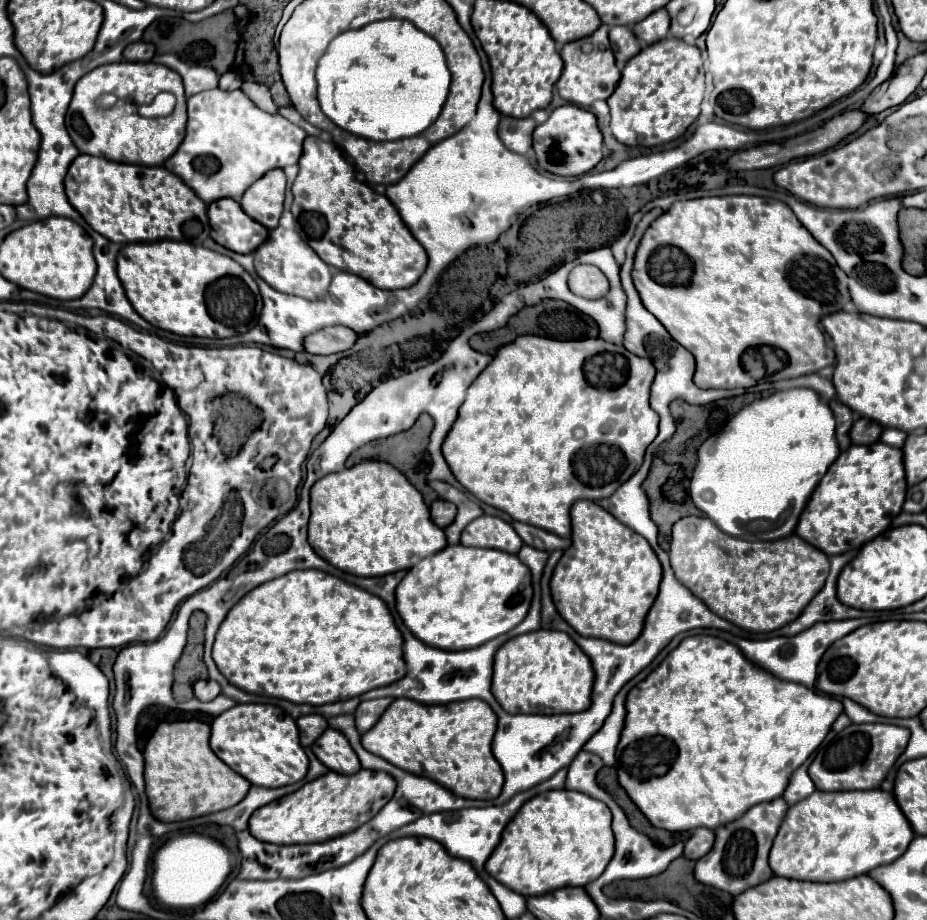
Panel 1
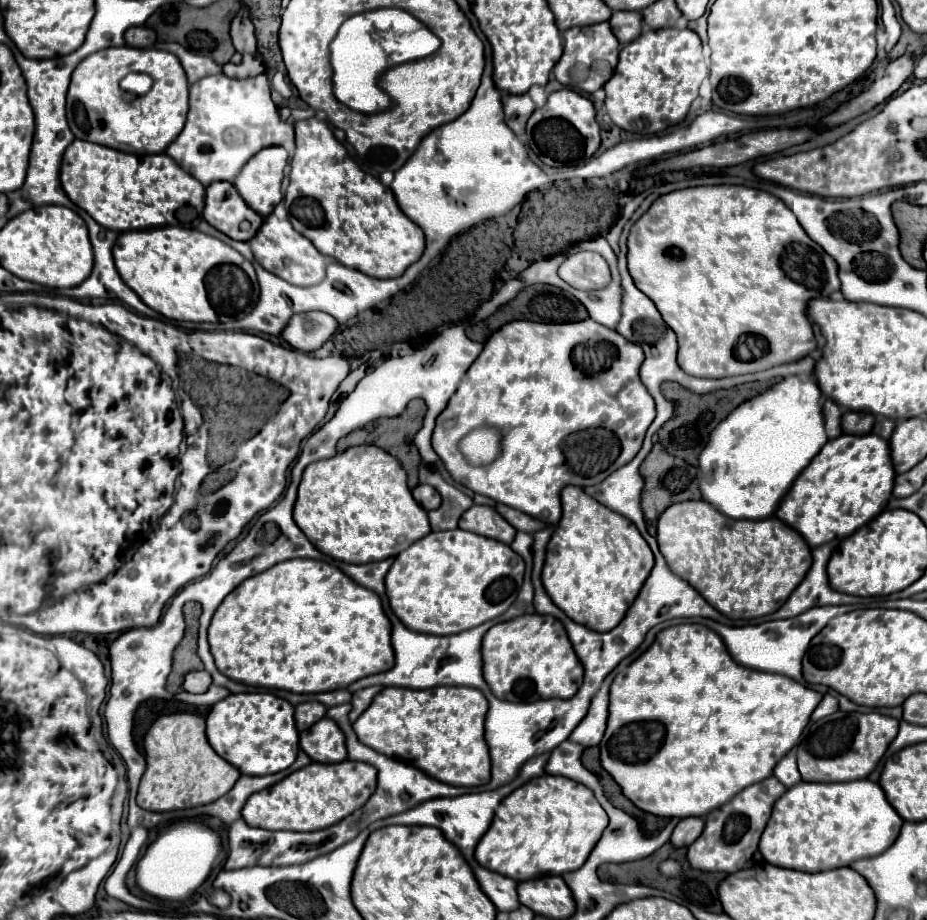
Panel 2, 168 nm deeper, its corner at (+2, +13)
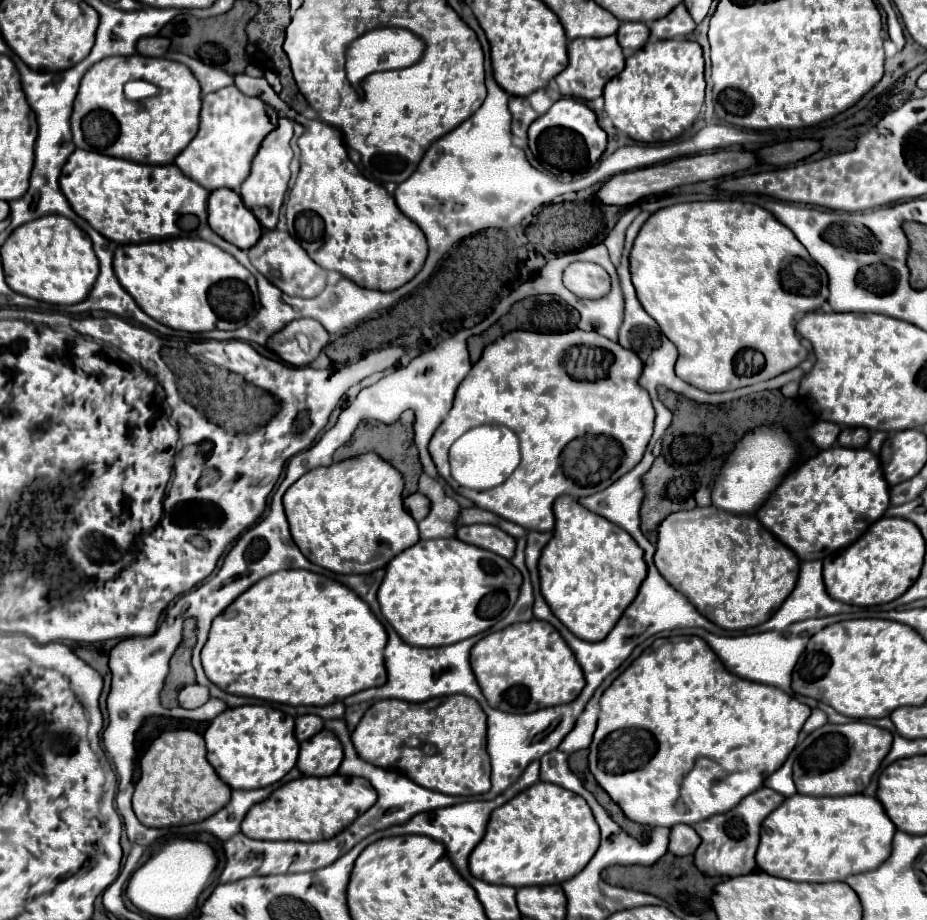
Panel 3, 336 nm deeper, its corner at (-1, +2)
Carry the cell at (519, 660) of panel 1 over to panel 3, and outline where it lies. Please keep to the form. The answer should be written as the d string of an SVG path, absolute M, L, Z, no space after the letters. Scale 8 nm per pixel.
M542 620L510 624L476 642L470 652L476 682L492 708L502 712L536 712L572 702L584 688L584 674L556 628Z

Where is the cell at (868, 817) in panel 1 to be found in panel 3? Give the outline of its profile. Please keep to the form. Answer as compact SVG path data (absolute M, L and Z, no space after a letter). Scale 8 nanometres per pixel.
M794 794L764 818L760 830L760 844L756 852L756 864L770 876L780 876L794 882L836 882L844 880L850 874L868 872L880 866L880 862L884 862L884 858L888 858L892 850L894 832L896 826L886 816L878 798L870 798L864 794L836 798Z

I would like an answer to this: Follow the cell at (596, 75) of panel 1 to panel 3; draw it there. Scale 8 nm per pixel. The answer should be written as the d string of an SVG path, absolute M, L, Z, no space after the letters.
M616 36L606 38L576 38L568 46L568 66L564 72L556 76L558 88L564 96L580 98L580 100L594 100L602 96L602 90L610 78L620 74L624 68L624 54L616 40Z

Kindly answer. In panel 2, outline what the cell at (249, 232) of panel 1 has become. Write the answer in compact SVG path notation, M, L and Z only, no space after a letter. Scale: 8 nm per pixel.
M215 181L207 187L203 217L217 231L235 241L249 241L263 223L261 215L241 199L229 181Z

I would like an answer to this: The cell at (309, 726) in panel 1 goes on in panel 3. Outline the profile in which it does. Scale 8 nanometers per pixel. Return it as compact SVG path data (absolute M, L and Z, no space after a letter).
M304 714L296 718L296 738L298 742L304 742L308 738L312 738L314 734L318 734L324 728L324 720L320 716L314 714Z

